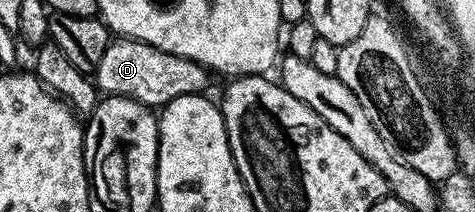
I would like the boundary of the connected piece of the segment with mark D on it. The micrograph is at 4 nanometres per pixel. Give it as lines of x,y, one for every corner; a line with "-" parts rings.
116,36
105,47
105,56
97,63
93,80
103,95
132,97
148,107
162,107
181,95
206,94
212,74
207,66
169,51
161,51
132,37

